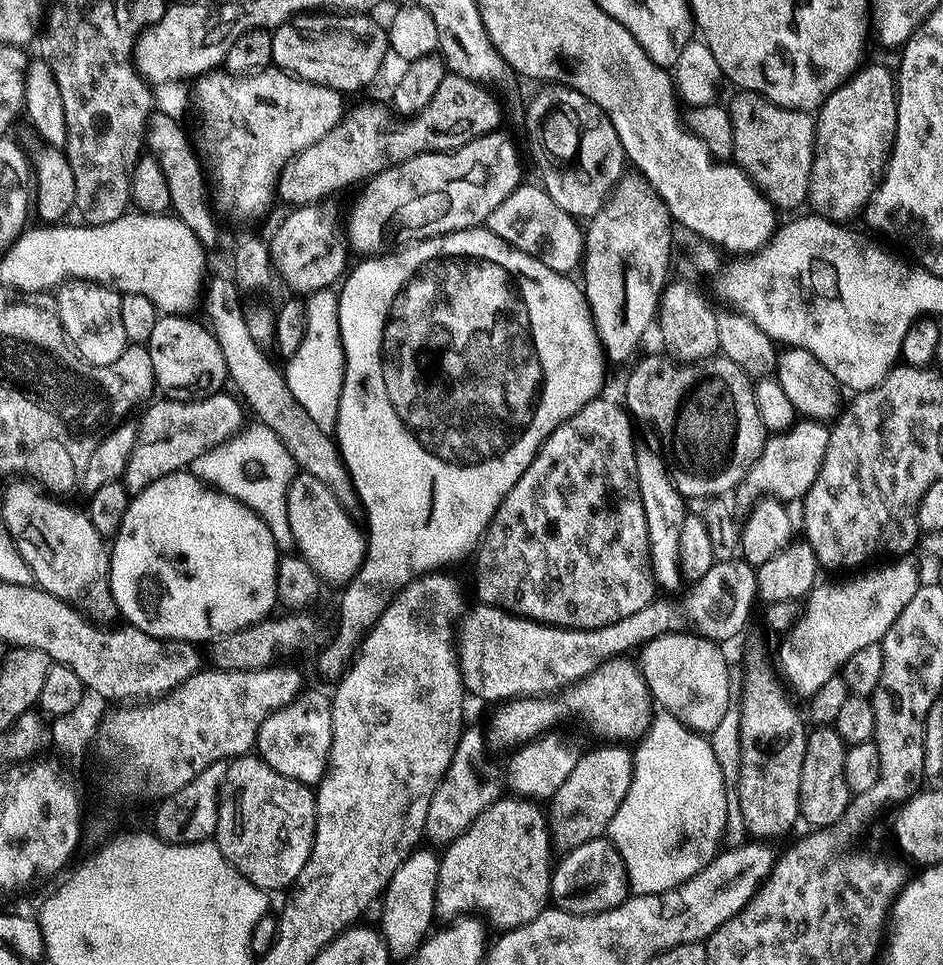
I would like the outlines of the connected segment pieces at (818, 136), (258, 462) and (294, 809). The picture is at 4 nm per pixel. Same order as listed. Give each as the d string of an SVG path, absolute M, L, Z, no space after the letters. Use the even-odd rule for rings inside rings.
M872 64L861 67L851 78L844 81L839 88L836 88L824 99L823 104L818 109L818 115L814 120L814 155L812 157L812 173L808 179L808 199L807 203L812 204L812 212L817 216L822 216L826 220L835 220L837 222L848 222L851 216L859 217L863 213L864 205L868 199L875 194L877 187L882 179L882 173L887 165L889 155L892 151L892 144L896 140L896 101L898 99L898 84L892 76L880 64Z
M241 430L228 440L223 440L216 448L194 458L190 471L192 475L200 477L211 485L213 489L225 492L263 516L272 536L280 542L283 541L283 536L284 539L286 536L286 500L283 495L268 496L268 440L270 441L270 436L267 431L259 431Z
M245 754L238 756L224 769L224 782L218 789L218 807L214 817L214 825L215 824L216 836L214 836L214 843L219 846L220 853L222 853L251 884L263 888L264 891L269 894L275 894L279 888L288 890L295 885L296 879L302 874L302 866L306 866L306 862L310 858L314 834L316 833L316 793L309 785L299 784L296 780L291 780L282 774L278 774L278 770L269 767L266 761L260 759L259 755Z

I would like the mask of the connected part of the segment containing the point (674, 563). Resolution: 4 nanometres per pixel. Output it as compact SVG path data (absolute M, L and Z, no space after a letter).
M643 446L636 449L636 481L640 487L640 497L646 514L652 574L656 577L659 572L664 572L668 578L679 577L681 575L680 535L686 515L685 497L681 496L676 485L673 484L670 469L663 455L659 451L651 452Z

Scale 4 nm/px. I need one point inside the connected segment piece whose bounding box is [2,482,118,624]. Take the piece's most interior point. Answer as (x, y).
(53, 540)

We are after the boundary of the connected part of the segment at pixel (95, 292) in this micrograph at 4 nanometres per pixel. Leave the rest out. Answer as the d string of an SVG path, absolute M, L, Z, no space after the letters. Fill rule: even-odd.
M78 280L59 285L55 297L64 335L70 341L71 347L80 351L85 365L93 368L115 365L116 359L130 344L126 338L126 329L122 327L121 293L111 286Z

